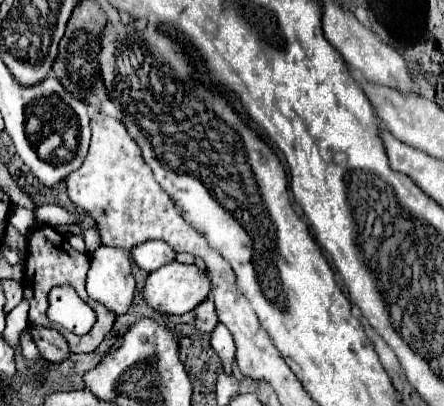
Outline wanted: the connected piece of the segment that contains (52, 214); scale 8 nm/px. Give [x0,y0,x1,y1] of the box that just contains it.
[36,207,78,227]

